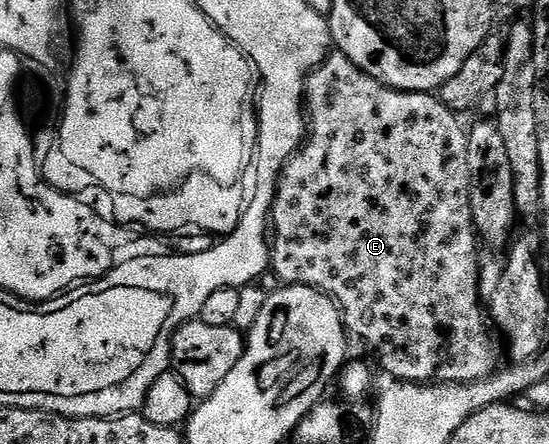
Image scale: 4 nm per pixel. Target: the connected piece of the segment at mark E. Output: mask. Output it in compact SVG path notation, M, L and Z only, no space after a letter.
M337 52L327 53L326 56L307 74L304 81L304 137L300 145L281 163L282 175L278 178L278 187L274 190L274 203L270 206L270 238L268 234L268 266L279 278L279 283L287 286L311 286L312 289L318 290L321 294L334 302L338 308L338 313L342 315L342 325L346 327L347 335L359 338L372 353L378 357L378 362L382 365L382 370L386 374L391 374L391 379L400 382L417 382L419 384L433 384L436 382L476 382L481 378L488 378L491 374L499 369L504 350L494 339L495 331L488 321L487 311L484 309L484 299L478 291L478 256L480 253L480 239L478 231L474 228L472 220L472 208L470 207L470 173L468 172L468 144L466 136L467 127L461 126L459 115L453 110L447 108L442 102L441 97L435 96L430 92L415 92L413 90L393 90L390 86L385 86L383 82L376 81L372 76L368 76L352 60L348 60L342 54Z

